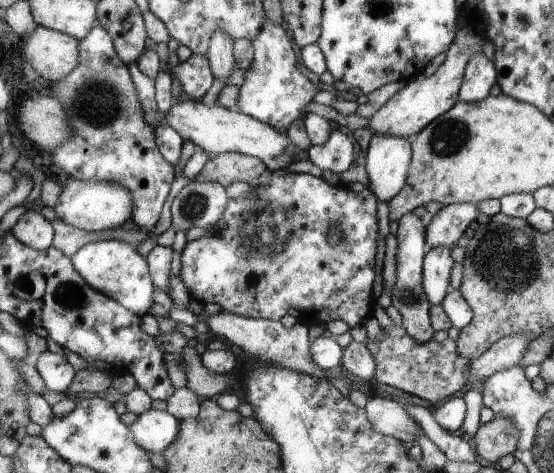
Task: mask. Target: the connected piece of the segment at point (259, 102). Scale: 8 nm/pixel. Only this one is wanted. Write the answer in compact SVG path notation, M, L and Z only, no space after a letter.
M268 18L258 36L252 40L252 48L252 64L244 70L244 82L238 87L238 112L286 134L294 120L302 119L302 108L314 98L318 88L314 88L298 70L296 52L283 24L275 25Z

